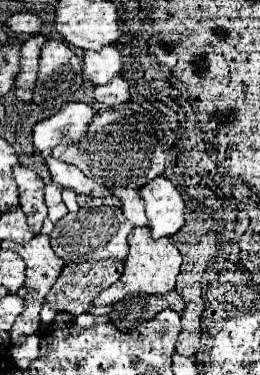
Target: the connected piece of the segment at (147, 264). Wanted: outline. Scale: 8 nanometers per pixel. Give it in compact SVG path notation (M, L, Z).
M134 228L132 234L128 234L128 246L130 252L124 258L124 272L120 276L120 280L106 288L104 292L100 292L96 296L94 306L108 306L108 304L116 304L118 300L122 300L124 296L130 294L166 294L170 290L174 290L176 284L176 276L180 272L180 264L182 264L182 256L176 250L176 246L170 242L170 238L162 238L158 242L154 242L150 238L150 230L148 228Z

